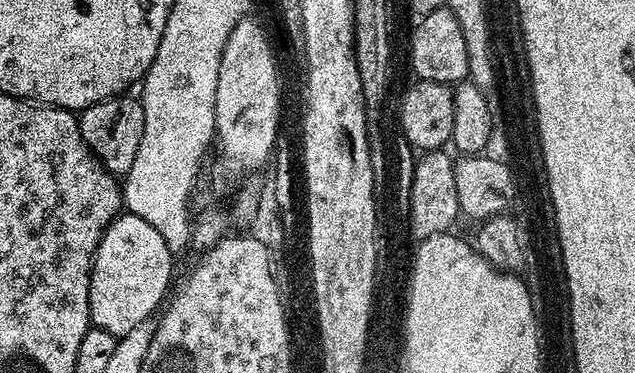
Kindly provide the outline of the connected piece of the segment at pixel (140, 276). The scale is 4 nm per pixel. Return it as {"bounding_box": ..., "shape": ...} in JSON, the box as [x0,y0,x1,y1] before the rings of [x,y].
{"bounding_box":[88,211,174,338],"shape":[[[125,211],[112,220],[102,234],[96,256],[92,259],[88,315],[91,327],[101,328],[106,330],[106,334],[119,338],[130,334],[138,322],[152,320],[169,295],[172,260],[174,253],[146,218],[138,218],[133,212]]]}

